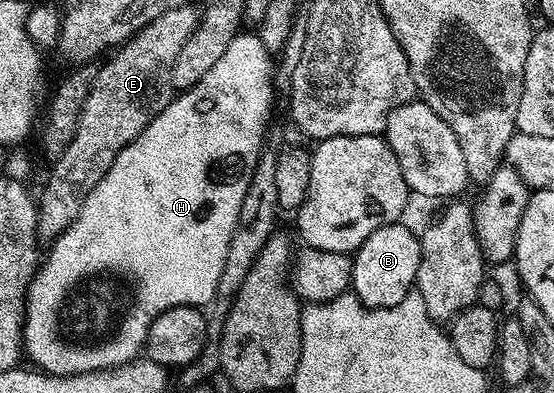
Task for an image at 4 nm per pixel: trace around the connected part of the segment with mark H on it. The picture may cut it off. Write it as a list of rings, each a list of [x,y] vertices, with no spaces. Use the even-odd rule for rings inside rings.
[[[238,34],[223,50],[223,55],[217,59],[215,66],[195,82],[195,86],[178,91],[170,99],[167,107],[146,126],[143,134],[128,144],[115,162],[107,170],[107,174],[89,191],[81,213],[75,218],[73,225],[52,241],[49,258],[40,265],[33,280],[29,283],[29,295],[25,302],[25,334],[23,348],[34,360],[38,369],[50,374],[72,374],[74,372],[96,372],[98,368],[111,368],[114,364],[125,364],[134,359],[142,351],[147,330],[161,312],[169,308],[184,308],[186,306],[202,306],[208,303],[215,294],[219,276],[223,271],[224,259],[227,258],[228,244],[236,230],[240,207],[243,206],[244,195],[247,194],[253,171],[256,170],[265,144],[265,131],[269,128],[269,115],[273,112],[274,69],[275,60],[267,46],[263,46],[260,35],[245,36]],[[65,344],[81,344],[70,352],[64,352]]]

